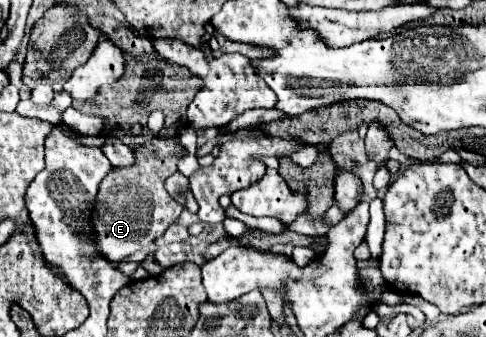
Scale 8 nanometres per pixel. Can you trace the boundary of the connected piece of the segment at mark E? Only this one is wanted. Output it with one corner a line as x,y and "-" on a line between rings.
153,137
151,141
143,141
141,147
133,151
137,153
137,165
129,165
129,169
111,169
109,177
101,181
101,189
97,193
97,201
93,207
93,235
97,241
97,251
101,251
103,257
109,257
109,261
125,261
139,247
159,239
165,233
165,229
177,221
183,207
169,197
163,183
171,173
177,171
179,159
175,157
175,153
181,153
181,151
183,147
175,143
175,139
167,141
161,137

